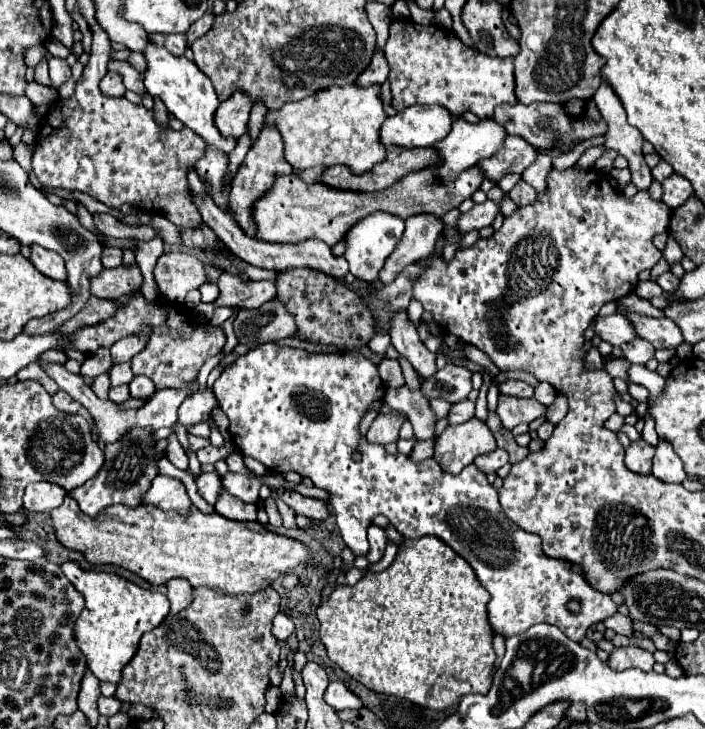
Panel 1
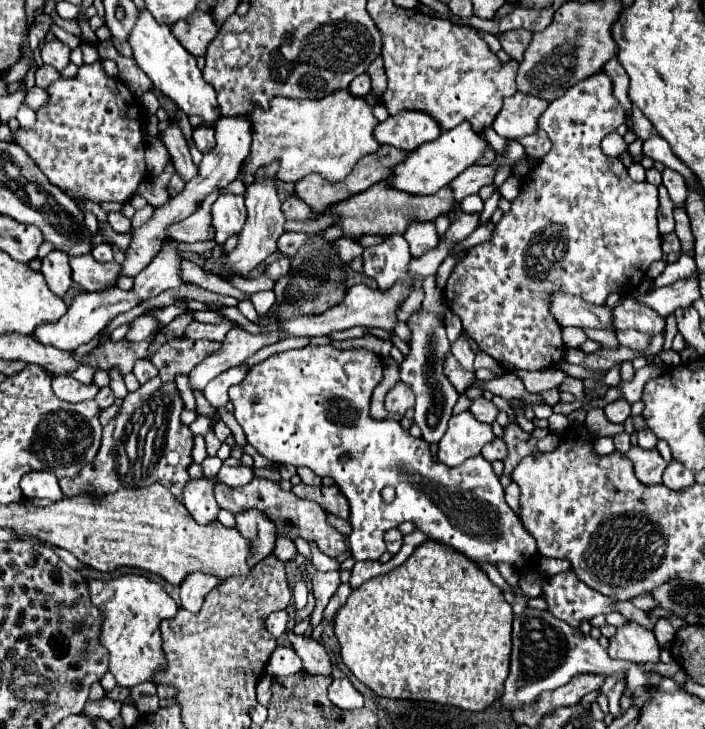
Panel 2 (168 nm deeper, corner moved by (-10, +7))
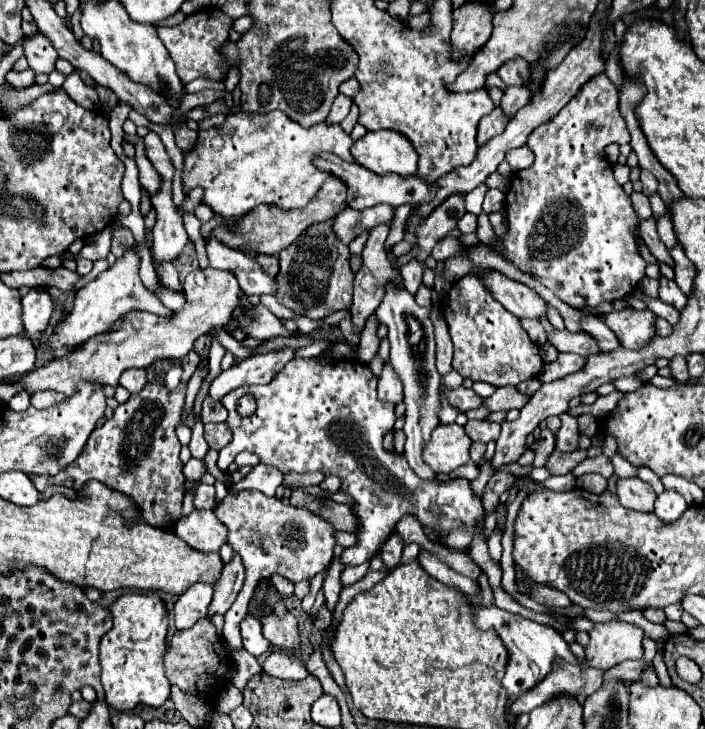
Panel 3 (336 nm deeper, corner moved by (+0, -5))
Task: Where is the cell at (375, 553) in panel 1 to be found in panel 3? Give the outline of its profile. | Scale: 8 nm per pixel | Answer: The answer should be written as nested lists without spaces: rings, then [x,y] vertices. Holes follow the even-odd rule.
[[[392,534],[386,544],[382,546],[382,560],[384,564],[392,570],[400,564],[400,558],[402,558],[402,550],[404,550],[404,540],[398,536],[398,534]]]

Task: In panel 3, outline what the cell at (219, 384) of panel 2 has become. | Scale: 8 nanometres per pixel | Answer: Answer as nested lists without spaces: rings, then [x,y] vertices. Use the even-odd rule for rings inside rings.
[[[280,348],[280,350],[270,350],[266,354],[250,356],[212,380],[210,398],[222,400],[224,394],[244,384],[268,384],[274,372],[280,372],[284,364],[290,362],[294,356],[296,356],[296,348]]]

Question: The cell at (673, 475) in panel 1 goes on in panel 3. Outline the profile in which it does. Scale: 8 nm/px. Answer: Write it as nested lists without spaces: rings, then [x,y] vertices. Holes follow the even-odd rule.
[[[666,490],[666,492],[662,492],[662,494],[658,496],[654,514],[656,514],[664,524],[670,524],[670,522],[676,522],[676,520],[684,514],[686,508],[688,508],[688,504],[684,502],[684,498],[682,498],[680,494]]]

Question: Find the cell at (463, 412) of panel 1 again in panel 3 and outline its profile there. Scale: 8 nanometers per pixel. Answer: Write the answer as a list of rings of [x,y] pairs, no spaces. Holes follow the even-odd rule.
[[[468,420],[468,424],[464,426],[464,430],[466,430],[466,434],[472,440],[492,442],[500,434],[500,424],[496,424],[496,422],[484,422],[484,420]]]

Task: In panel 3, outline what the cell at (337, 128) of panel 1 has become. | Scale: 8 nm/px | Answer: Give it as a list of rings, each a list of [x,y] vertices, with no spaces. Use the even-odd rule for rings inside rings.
[[[248,112],[228,114],[226,122],[212,130],[214,138],[210,140],[210,130],[198,130],[198,140],[192,150],[184,150],[184,172],[182,172],[182,190],[188,196],[194,188],[202,188],[202,204],[212,208],[214,214],[222,218],[240,218],[248,214],[252,208],[266,204],[276,206],[282,210],[302,208],[312,200],[312,194],[320,190],[324,180],[328,178],[326,172],[320,172],[312,166],[312,158],[320,152],[332,152],[342,160],[352,160],[350,146],[352,138],[340,126],[316,124],[312,128],[300,128],[300,124],[292,124],[284,112],[270,112],[268,116],[252,116]]]

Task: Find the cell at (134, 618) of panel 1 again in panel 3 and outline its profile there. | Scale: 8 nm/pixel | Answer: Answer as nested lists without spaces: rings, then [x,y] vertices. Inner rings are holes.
[[[126,594],[110,606],[114,626],[100,642],[100,664],[102,664],[102,686],[106,692],[106,702],[118,712],[132,710],[136,704],[150,708],[162,708],[168,694],[168,684],[164,684],[164,652],[166,652],[166,632],[168,616],[164,624],[164,604],[158,594]]]

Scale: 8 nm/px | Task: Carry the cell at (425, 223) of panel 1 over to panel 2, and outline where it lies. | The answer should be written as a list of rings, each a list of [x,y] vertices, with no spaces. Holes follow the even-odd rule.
[[[410,222],[408,230],[404,232],[408,244],[410,244],[410,254],[412,256],[422,256],[422,252],[428,252],[438,244],[438,232],[432,222]]]

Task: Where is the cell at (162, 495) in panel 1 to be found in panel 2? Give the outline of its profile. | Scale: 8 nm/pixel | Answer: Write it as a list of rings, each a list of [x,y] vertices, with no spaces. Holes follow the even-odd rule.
[[[190,478],[184,486],[184,506],[198,524],[216,520],[218,504],[214,500],[214,482],[210,478]]]

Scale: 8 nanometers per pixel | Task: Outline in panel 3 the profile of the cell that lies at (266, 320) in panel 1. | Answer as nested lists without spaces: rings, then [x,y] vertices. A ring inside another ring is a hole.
[[[332,220],[312,224],[306,228],[288,248],[280,252],[280,272],[278,282],[278,302],[288,304],[298,314],[304,314],[312,320],[322,320],[332,312],[350,310],[352,306],[352,284],[354,272],[350,270],[348,246],[336,238],[332,232]]]

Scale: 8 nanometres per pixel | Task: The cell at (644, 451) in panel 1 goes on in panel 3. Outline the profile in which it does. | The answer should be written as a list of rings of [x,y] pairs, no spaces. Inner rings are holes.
[[[626,478],[618,480],[618,500],[624,508],[638,510],[638,512],[654,512],[656,492],[650,484],[642,482],[640,478]]]

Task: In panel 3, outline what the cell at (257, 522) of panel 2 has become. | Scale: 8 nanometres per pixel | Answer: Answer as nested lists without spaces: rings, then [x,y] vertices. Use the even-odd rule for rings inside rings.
[[[234,554],[232,562],[222,568],[222,574],[214,584],[214,600],[208,606],[208,620],[212,620],[214,614],[226,614],[226,610],[236,600],[242,582],[244,582],[244,566],[240,556]]]

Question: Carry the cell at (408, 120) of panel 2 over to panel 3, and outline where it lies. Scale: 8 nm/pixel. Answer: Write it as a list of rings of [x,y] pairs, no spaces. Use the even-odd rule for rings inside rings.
[[[368,132],[364,138],[352,144],[350,152],[356,164],[374,174],[416,174],[416,154],[412,152],[412,144],[408,144],[408,140],[404,140],[404,136],[400,136],[398,132]]]

